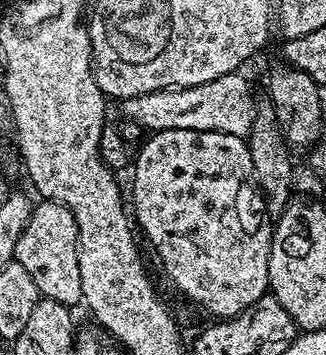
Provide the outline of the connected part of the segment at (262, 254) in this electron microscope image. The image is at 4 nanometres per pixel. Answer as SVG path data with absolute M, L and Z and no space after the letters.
M194 129L158 131L147 138L144 148L137 155L135 152L131 168L130 211L139 234L148 238L164 266L165 277L186 298L193 299L217 320L242 314L263 295L269 294L268 266L273 228L262 210L261 192L254 186L247 142L239 135Z

